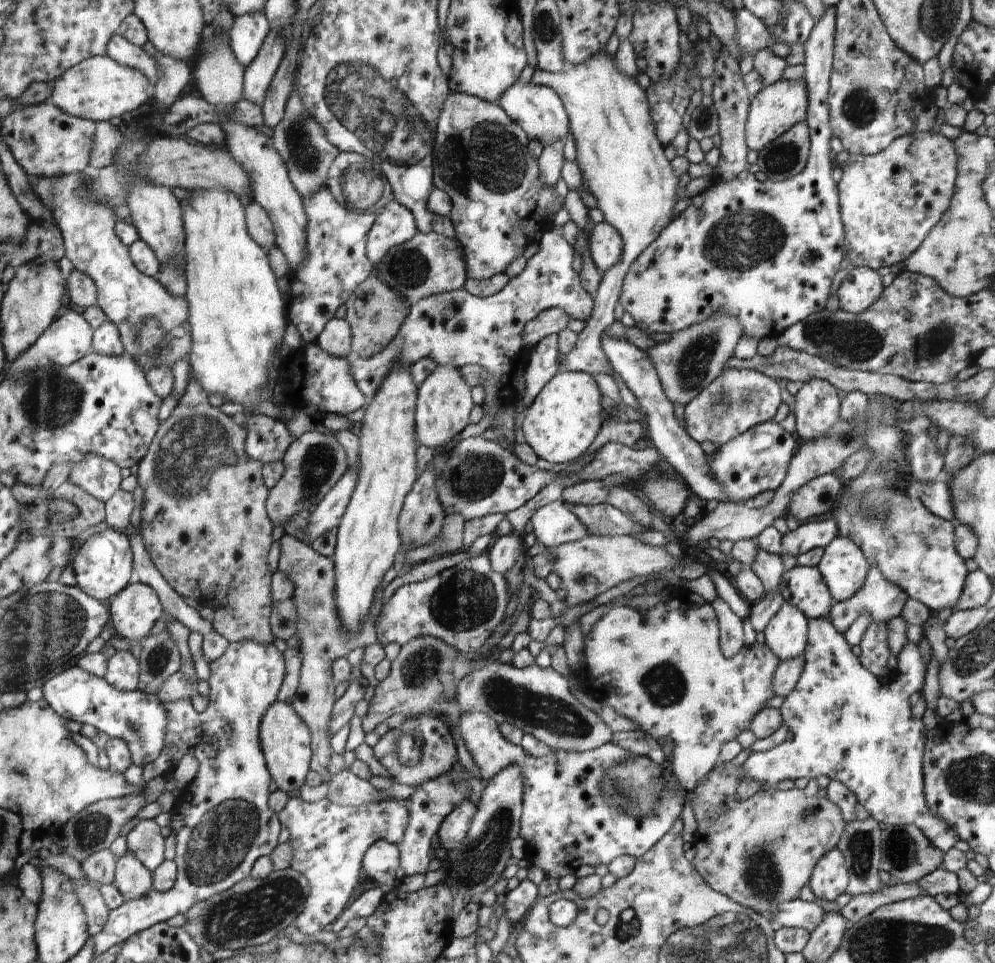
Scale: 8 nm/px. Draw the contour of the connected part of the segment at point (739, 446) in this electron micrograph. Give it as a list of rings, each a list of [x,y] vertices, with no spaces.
[[[765,421],[748,432],[735,437],[709,458],[714,478],[732,502],[746,502],[769,489],[779,489],[784,483],[789,466],[795,458],[798,442],[779,423]]]

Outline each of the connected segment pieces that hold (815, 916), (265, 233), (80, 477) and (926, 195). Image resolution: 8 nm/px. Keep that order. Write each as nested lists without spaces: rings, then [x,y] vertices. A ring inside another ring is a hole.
[[[798,898],[782,904],[779,910],[771,914],[777,927],[801,927],[808,933],[817,930],[825,918],[825,911],[816,902],[804,902]]]
[[[254,200],[246,206],[246,226],[248,226],[250,238],[254,238],[258,246],[262,244],[266,250],[270,250],[276,244],[277,235],[274,234],[272,219],[265,207]]]
[[[90,455],[74,466],[70,482],[107,504],[121,490],[122,480],[122,468],[116,462]]]
[[[917,131],[898,138],[880,153],[850,154],[847,163],[839,164],[838,175],[838,198],[841,201],[842,222],[845,223],[846,246],[851,264],[878,270],[883,266],[906,262],[942,219],[942,214],[950,208],[956,191],[957,155],[953,142],[940,133]]]

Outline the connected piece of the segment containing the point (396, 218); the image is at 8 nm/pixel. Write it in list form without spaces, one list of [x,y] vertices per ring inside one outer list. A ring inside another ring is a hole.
[[[391,201],[376,216],[368,236],[368,257],[377,266],[394,250],[419,232],[412,212],[398,201]]]

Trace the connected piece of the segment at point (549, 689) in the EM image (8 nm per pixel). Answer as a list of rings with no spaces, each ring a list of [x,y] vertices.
[[[494,661],[462,680],[457,702],[462,715],[472,712],[488,714],[499,726],[512,724],[525,734],[532,734],[550,749],[590,751],[613,741],[613,732],[604,720],[576,700],[570,693],[569,680],[552,667],[542,669],[534,663],[518,669]]]

